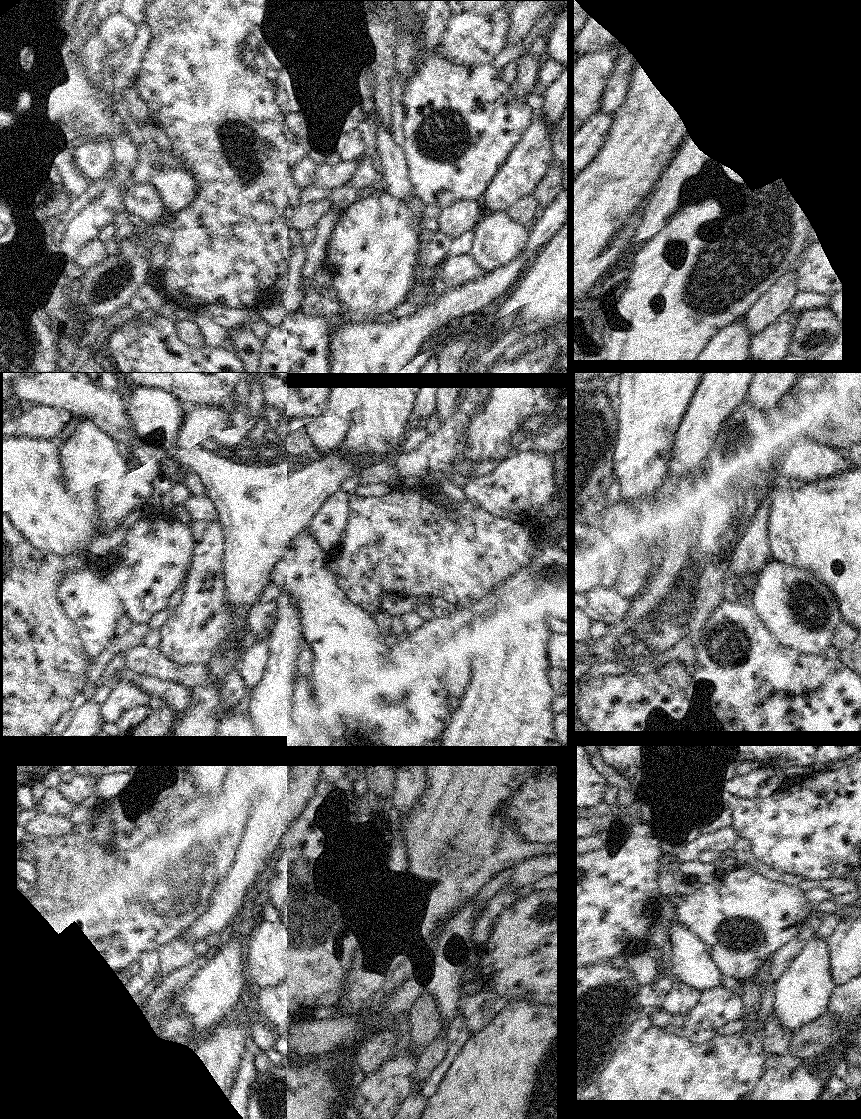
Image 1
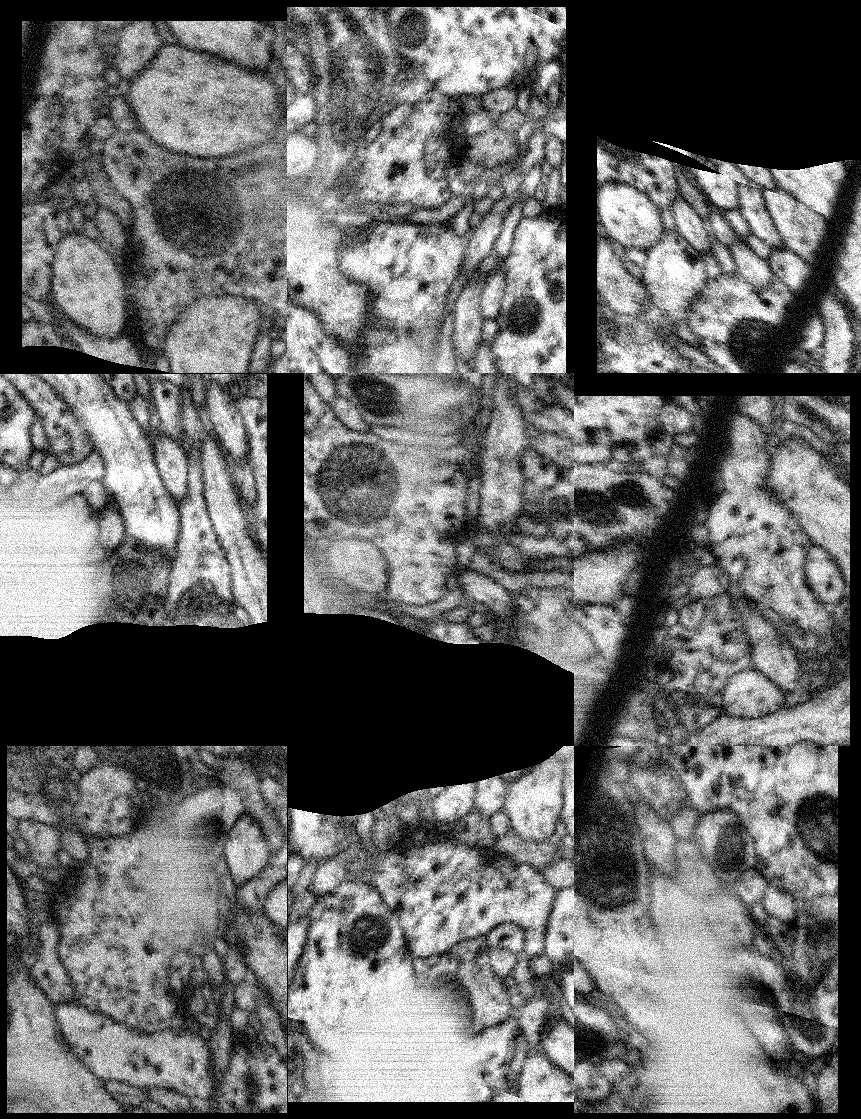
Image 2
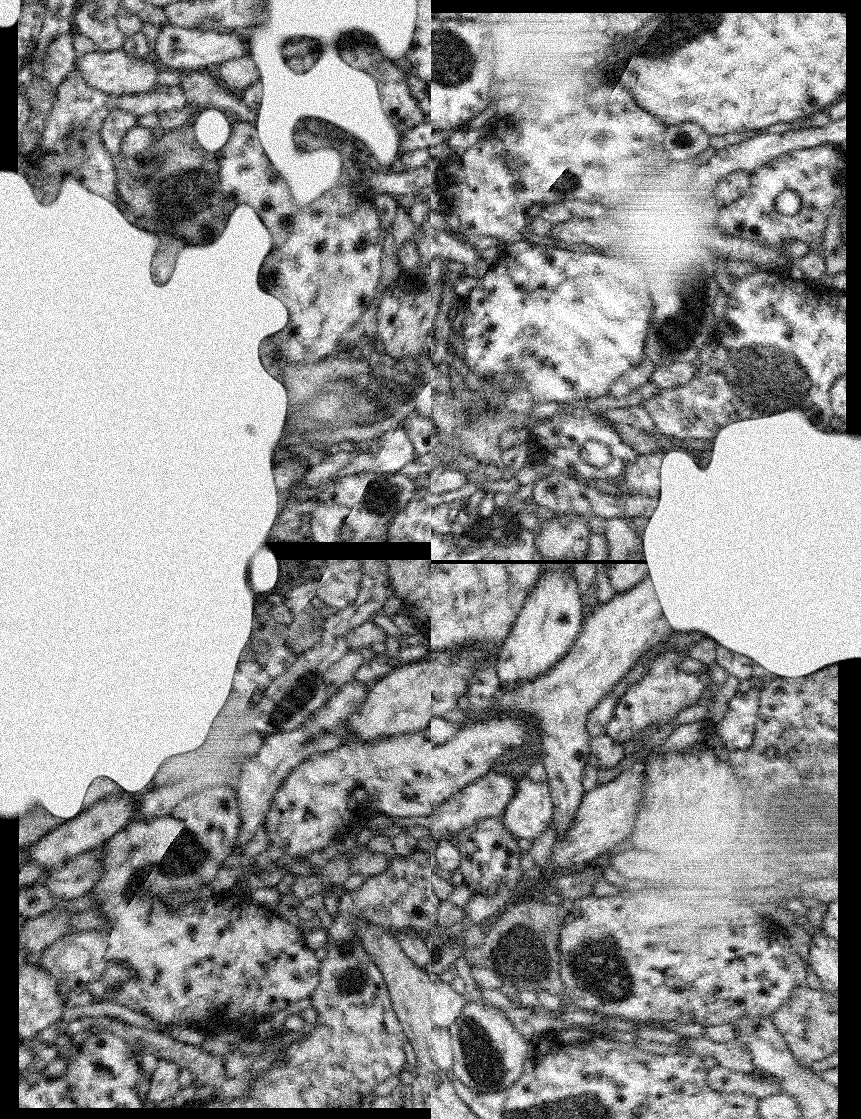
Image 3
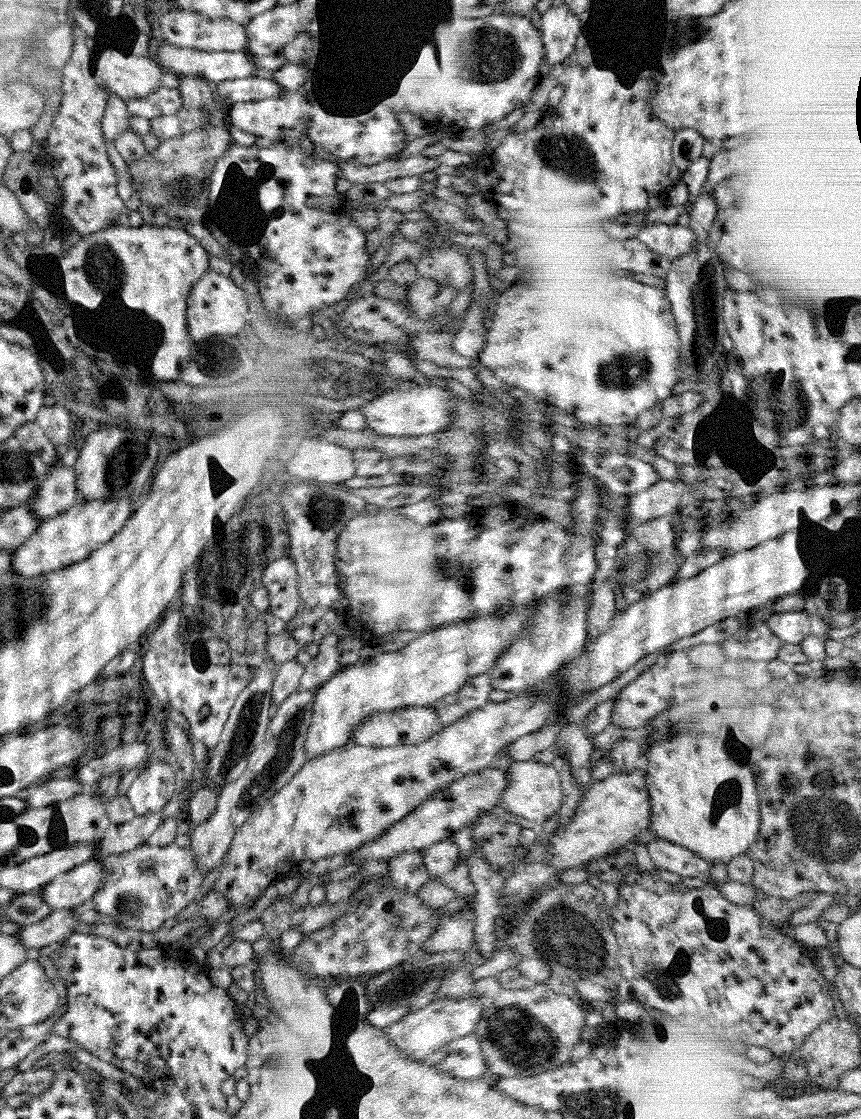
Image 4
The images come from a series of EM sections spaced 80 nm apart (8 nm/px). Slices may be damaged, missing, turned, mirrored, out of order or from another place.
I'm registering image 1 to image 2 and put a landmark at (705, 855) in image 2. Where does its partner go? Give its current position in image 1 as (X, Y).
(793, 328)

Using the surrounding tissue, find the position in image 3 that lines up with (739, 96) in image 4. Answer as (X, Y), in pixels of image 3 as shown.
(757, 91)

